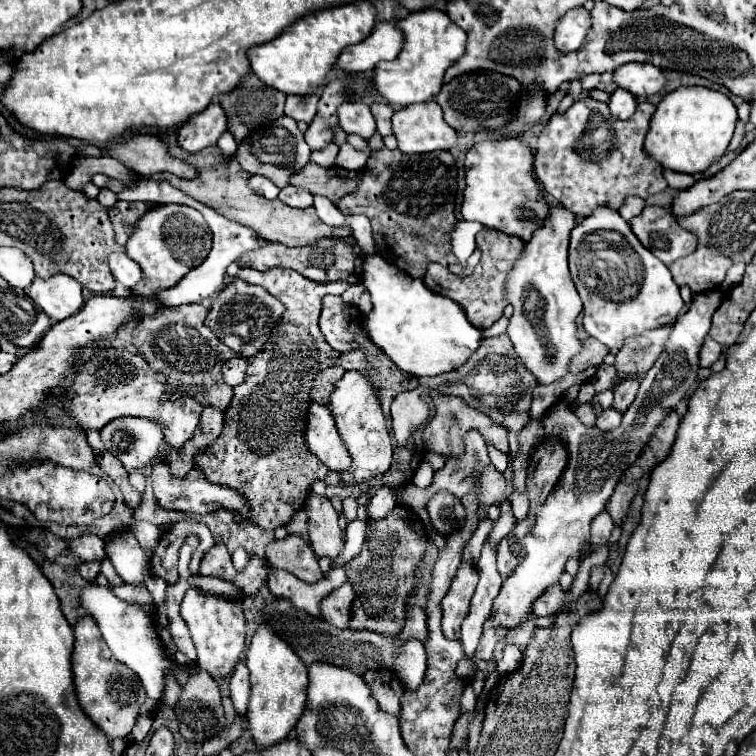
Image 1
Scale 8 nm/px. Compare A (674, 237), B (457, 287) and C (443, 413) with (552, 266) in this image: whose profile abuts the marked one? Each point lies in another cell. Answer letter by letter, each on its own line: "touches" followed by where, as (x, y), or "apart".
A: apart
B: touches (509, 272)
C: apart

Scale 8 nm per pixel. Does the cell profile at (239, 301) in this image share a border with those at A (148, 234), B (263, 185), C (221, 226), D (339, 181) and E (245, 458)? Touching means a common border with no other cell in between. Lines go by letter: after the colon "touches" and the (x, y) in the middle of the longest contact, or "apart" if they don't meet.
A: apart
B: apart
C: touches (221, 288)
D: apart
E: touches (273, 297)

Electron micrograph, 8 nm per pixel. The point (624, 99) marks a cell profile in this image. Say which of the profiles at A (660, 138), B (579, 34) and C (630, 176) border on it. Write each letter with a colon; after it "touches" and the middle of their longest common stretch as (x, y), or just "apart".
A: apart
B: apart
C: touches (621, 119)

